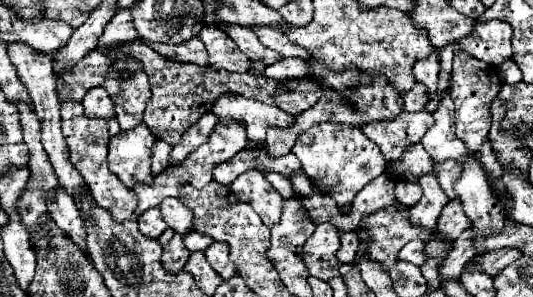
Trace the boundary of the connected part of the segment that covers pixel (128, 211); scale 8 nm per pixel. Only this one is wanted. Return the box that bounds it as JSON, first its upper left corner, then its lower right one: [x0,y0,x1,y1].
[61,101,139,223]

